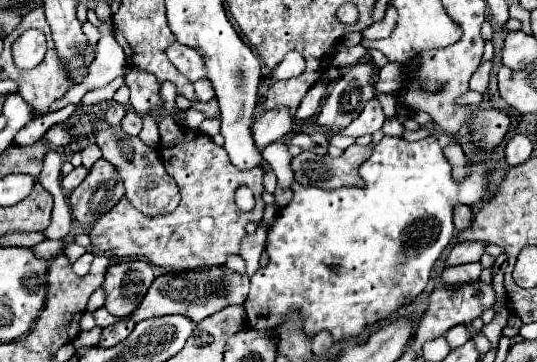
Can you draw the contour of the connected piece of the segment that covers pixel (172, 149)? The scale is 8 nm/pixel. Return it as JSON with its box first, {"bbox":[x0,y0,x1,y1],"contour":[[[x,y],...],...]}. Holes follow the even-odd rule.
{"bbox":[89,69,265,271],"contour":[[[127,69],[125,83],[131,89],[131,105],[143,115],[149,109],[159,109],[159,155],[167,173],[175,179],[181,191],[179,207],[169,215],[145,217],[137,213],[135,207],[123,197],[105,217],[97,219],[89,231],[93,253],[107,257],[135,257],[141,255],[149,259],[149,263],[159,267],[169,267],[177,271],[197,271],[209,267],[225,265],[229,255],[237,255],[241,241],[245,237],[247,223],[261,223],[265,203],[261,199],[263,193],[263,169],[253,167],[249,171],[239,171],[229,163],[225,149],[215,145],[211,137],[201,131],[191,131],[179,127],[171,115],[163,109],[163,101],[159,95],[159,83],[145,71]],[[239,185],[251,185],[255,193],[255,207],[249,213],[243,213],[235,207],[233,193]]]}

